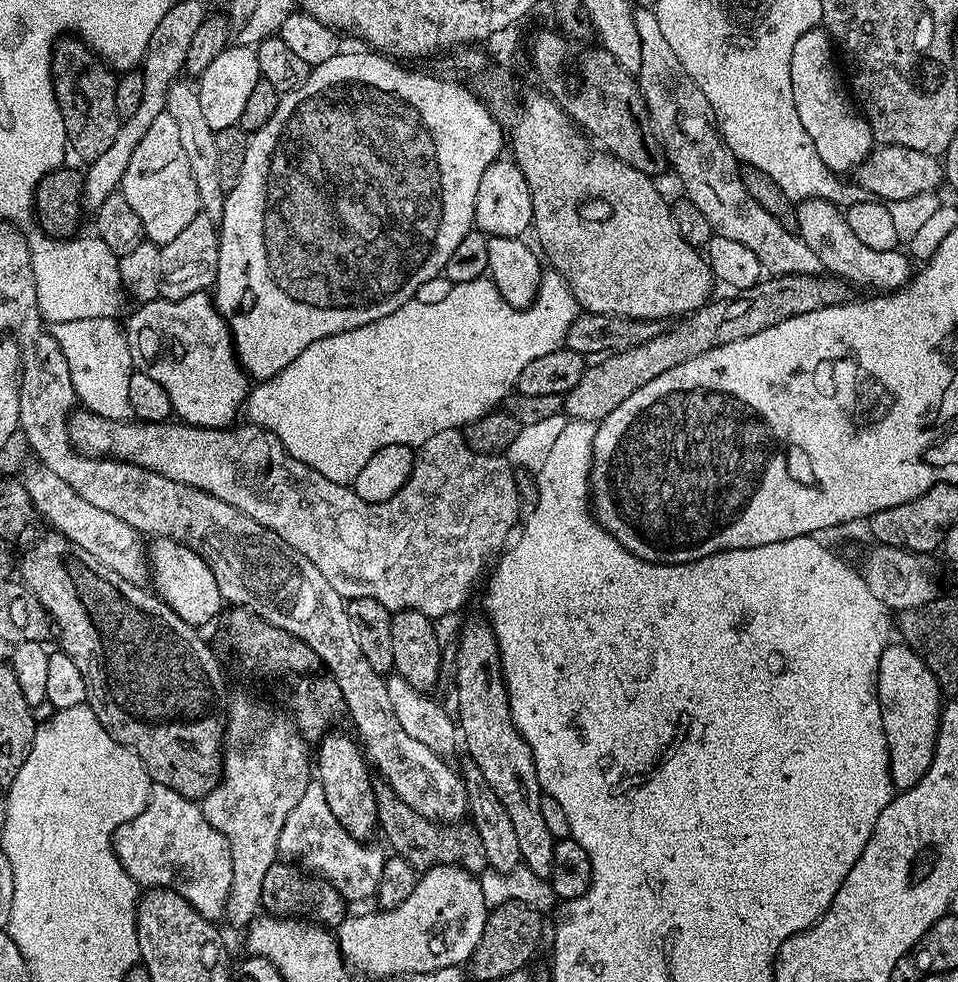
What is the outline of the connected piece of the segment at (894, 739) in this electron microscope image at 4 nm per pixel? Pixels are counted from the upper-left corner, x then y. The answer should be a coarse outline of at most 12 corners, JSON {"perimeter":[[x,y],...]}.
{"perimeter":[[889,642],[876,697],[893,789],[930,770],[942,689],[913,648]]}

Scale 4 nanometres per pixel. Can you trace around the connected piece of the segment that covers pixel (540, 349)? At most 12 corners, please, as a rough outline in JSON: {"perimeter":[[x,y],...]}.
{"perimeter":[[488,278],[306,346],[246,416],[351,485],[497,407],[578,305]]}

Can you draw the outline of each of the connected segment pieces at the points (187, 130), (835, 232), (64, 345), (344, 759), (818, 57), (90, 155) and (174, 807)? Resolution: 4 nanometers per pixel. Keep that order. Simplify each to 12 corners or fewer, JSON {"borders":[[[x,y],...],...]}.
{"borders":[[[176,79],[164,110],[198,186],[203,215],[219,223],[226,189],[218,178],[216,131],[197,85]],[[830,200],[796,228],[825,273],[880,294],[910,279],[903,251],[870,250]],[[47,325],[70,368],[76,399],[111,420],[132,416],[127,348],[88,348]],[[328,731],[314,776],[330,814],[368,842],[380,822],[363,747]],[[823,27],[790,54],[794,110],[818,158],[851,173],[872,127]],[[83,40],[52,50],[71,155],[92,164],[120,129],[117,73]],[[161,784],[114,837],[145,889],[217,918],[230,900],[226,838]]]}

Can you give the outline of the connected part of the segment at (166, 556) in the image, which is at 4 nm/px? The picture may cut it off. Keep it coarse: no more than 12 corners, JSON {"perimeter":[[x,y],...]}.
{"perimeter":[[177,540],[146,548],[150,584],[182,622],[210,623],[222,597],[208,563]]}

